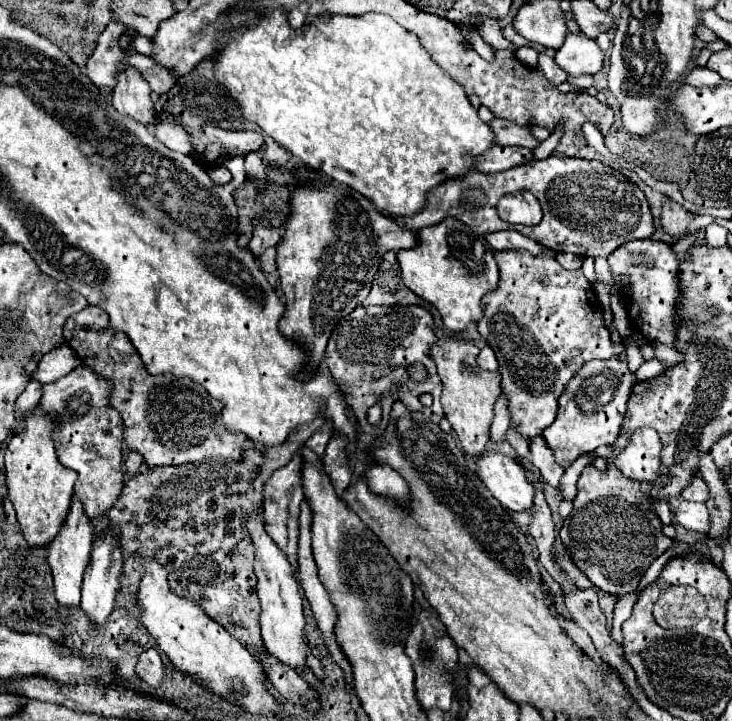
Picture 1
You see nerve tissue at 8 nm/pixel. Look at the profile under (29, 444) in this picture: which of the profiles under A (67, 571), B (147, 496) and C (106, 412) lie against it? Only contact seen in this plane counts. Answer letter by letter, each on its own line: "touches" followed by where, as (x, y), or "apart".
A: touches (63, 522)
B: apart
C: touches (55, 448)

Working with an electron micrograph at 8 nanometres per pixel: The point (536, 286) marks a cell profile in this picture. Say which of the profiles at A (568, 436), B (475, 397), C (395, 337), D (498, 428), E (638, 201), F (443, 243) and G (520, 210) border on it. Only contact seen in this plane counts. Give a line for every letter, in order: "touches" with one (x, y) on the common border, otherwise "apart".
A: touches (568, 383)
B: touches (501, 380)
C: apart
D: touches (506, 408)
E: touches (549, 249)
F: touches (490, 291)
G: apart

